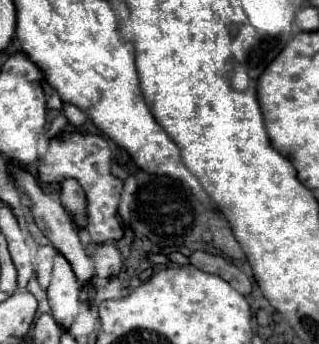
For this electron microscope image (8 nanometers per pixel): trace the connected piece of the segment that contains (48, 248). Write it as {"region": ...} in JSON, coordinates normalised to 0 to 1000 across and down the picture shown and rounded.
{"region":[[[138,712],[119,724],[113,747],[107,747],[107,782],[113,782],[113,805],[125,834],[144,846],[157,828],[157,799],[163,799],[163,753],[176,741],[176,724],[163,712]]]}

